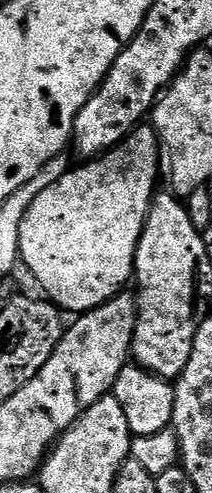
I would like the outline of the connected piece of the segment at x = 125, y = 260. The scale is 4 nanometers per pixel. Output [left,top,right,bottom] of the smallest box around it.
[18,125,160,313]

